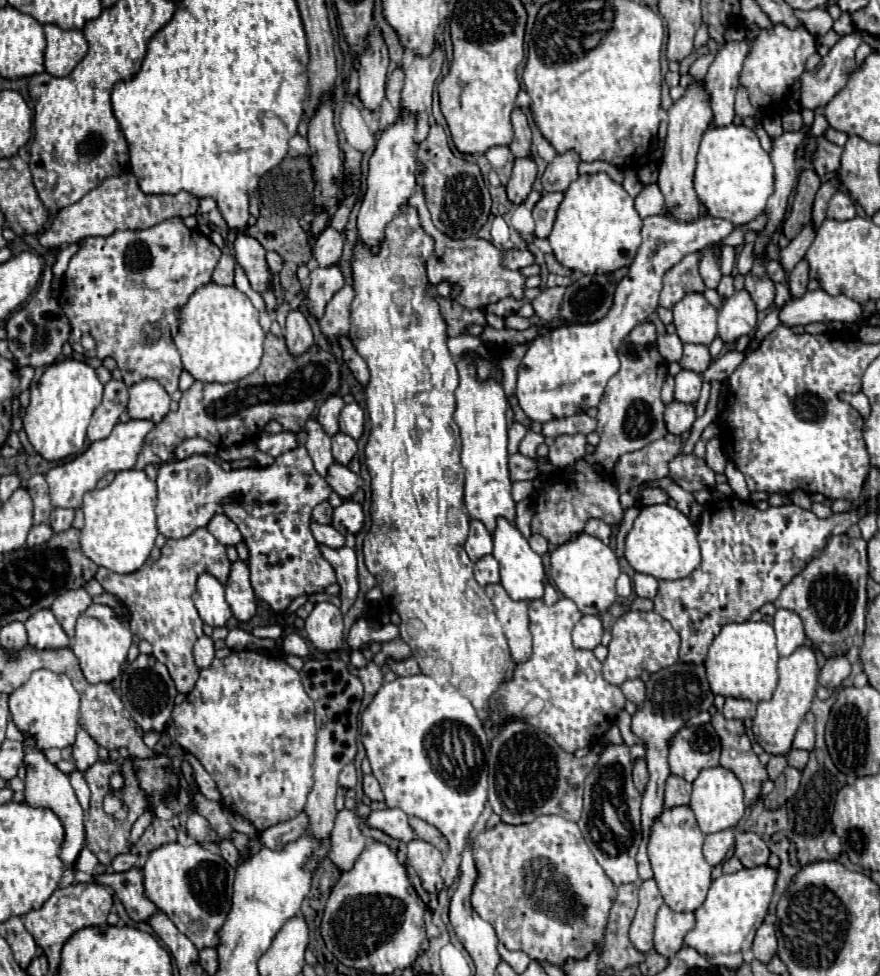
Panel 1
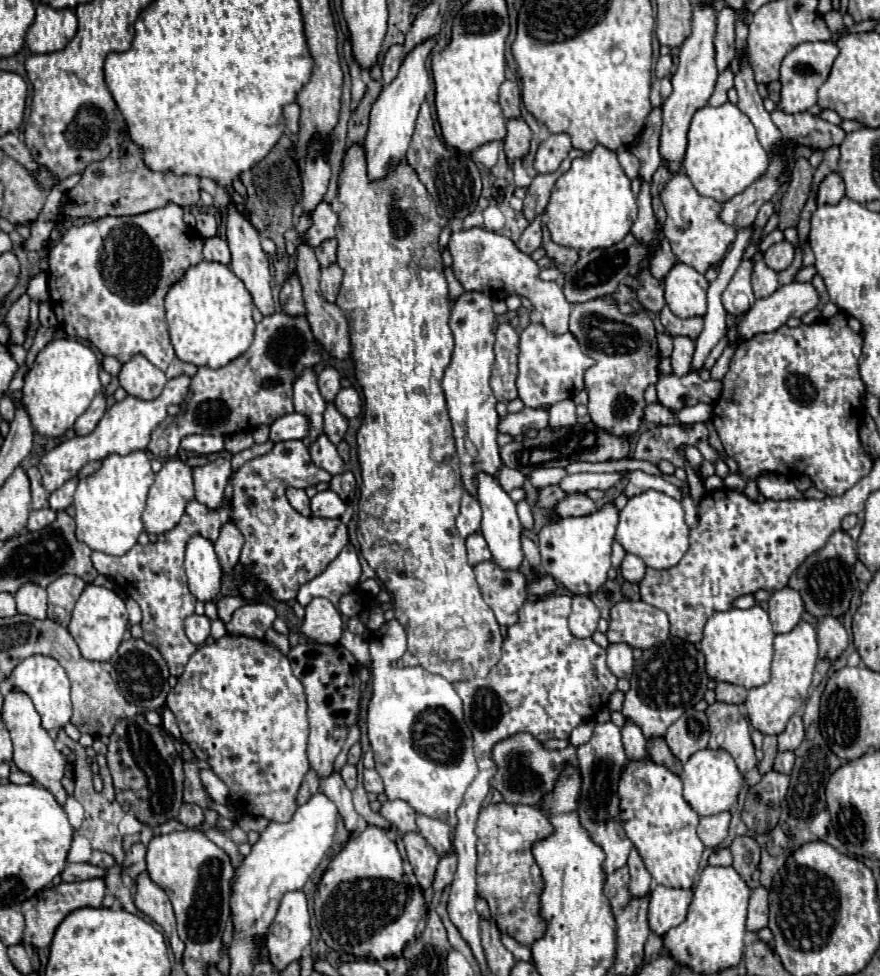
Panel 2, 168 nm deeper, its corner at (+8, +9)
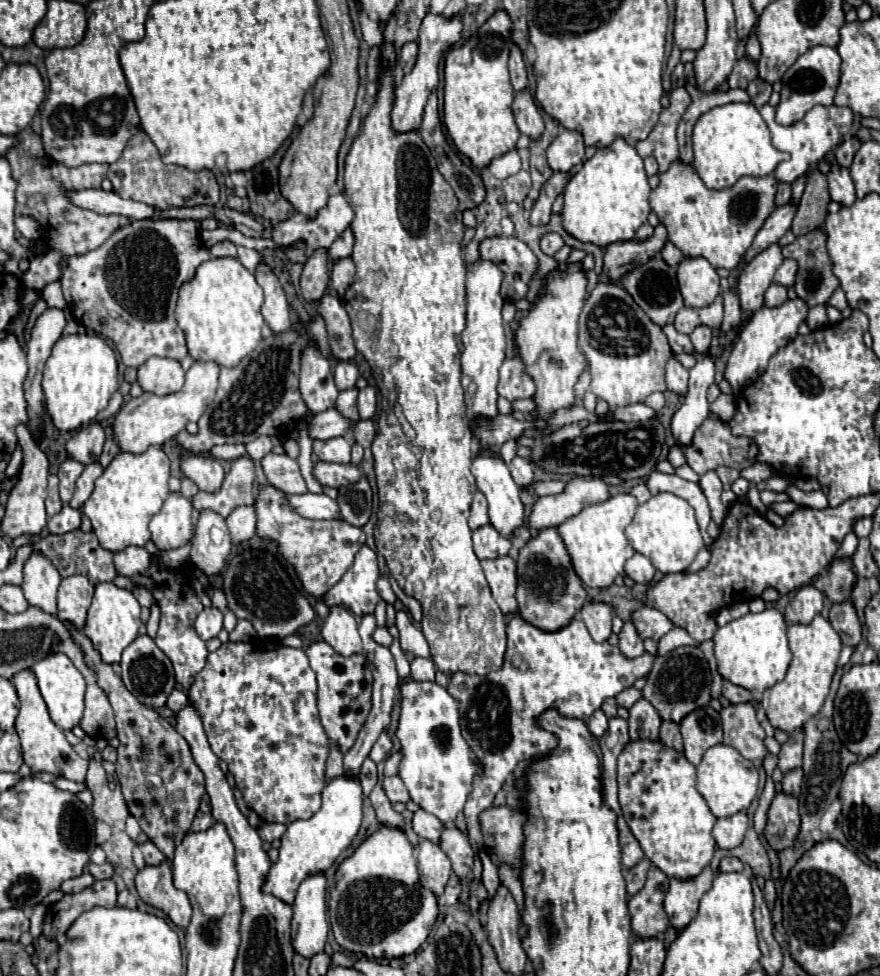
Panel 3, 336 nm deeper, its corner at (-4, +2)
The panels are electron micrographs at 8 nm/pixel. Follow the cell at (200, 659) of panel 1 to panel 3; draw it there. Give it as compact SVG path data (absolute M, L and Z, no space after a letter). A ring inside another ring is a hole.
M206 607L198 615L198 619L194 623L194 629L196 629L196 633L202 641L214 639L222 631L222 613L216 607Z

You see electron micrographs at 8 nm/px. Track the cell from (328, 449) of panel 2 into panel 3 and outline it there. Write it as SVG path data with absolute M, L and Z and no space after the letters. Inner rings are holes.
M334 437L332 441L314 441L314 453L326 463L350 463L350 443L344 437Z

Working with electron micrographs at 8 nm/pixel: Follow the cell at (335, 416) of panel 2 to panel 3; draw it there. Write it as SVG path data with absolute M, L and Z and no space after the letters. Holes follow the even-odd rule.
M348 389L348 391L340 393L338 399L336 399L336 409L338 409L344 417L348 417L350 423L356 423L356 421L358 421L356 397L358 397L358 389Z

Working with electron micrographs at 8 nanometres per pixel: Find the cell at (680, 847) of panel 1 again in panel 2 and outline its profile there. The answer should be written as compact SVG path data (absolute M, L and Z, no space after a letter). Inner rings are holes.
M650 758L628 760L620 774L618 798L626 836L634 842L652 878L662 886L692 888L704 844L696 834L700 816L684 800L680 776Z

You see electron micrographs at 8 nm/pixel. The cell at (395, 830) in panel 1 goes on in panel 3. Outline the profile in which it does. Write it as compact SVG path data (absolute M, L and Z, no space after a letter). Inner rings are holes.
M418 809L418 811L414 811L412 827L414 827L418 837L428 839L432 843L438 843L440 841L440 831L444 829L444 823L440 819L436 819L434 815L426 813L424 809Z

